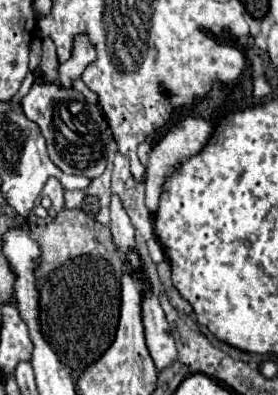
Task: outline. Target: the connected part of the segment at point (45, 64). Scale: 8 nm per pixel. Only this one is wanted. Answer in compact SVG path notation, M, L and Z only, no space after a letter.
M45 37L45 39L43 39L43 61L41 61L41 71L47 75L49 81L57 81L57 79L59 79L57 69L59 69L59 61L57 61L55 43L53 43L49 37Z

